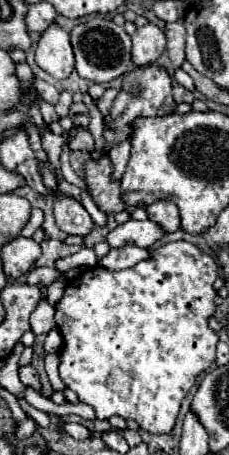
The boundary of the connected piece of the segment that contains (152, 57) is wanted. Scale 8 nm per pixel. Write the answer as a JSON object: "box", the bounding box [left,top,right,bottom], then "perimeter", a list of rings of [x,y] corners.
{"box":[131,24,167,66],"perimeter":[[[145,24],[137,28],[131,40],[133,40],[131,54],[135,66],[147,66],[155,62],[165,52],[165,44],[167,44],[165,32],[155,24]]]}

